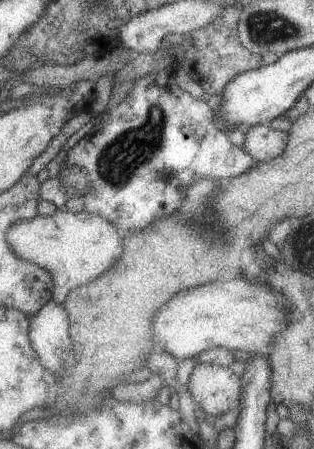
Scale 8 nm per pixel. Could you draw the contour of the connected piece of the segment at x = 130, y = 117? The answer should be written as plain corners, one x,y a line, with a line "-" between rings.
172,71
167,84
157,84
154,74
147,74
136,80
131,91
116,106
109,108
107,116
104,116
97,125
78,141
67,152
67,164
69,166
81,166
89,174
89,180
93,184
93,190
89,190
85,196
71,198
65,192
65,186
61,182
61,175
42,182
41,198
49,200
57,206
58,210
67,212
89,212
95,216
102,216
117,225
122,231
143,230
149,224
171,216
178,211
191,184
213,178
216,181
225,181
243,174
249,168
255,168
257,161
241,146
235,146
230,142
227,133
215,126
215,114
213,108
203,98
193,98
175,82
175,74

